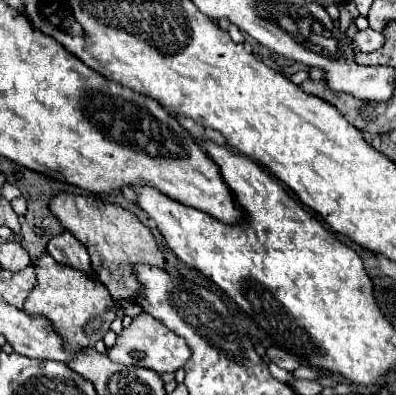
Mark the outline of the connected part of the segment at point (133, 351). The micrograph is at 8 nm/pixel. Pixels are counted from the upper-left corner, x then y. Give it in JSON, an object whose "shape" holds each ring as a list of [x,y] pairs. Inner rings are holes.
{"shape":[[[139,314],[137,318],[133,318],[133,322],[127,328],[121,330],[117,342],[111,348],[107,348],[107,356],[111,356],[111,360],[123,366],[139,364],[143,368],[151,368],[159,374],[165,374],[165,372],[179,370],[189,360],[191,350],[187,348],[185,340],[175,332],[167,330],[163,322],[155,320],[151,314]]]}

